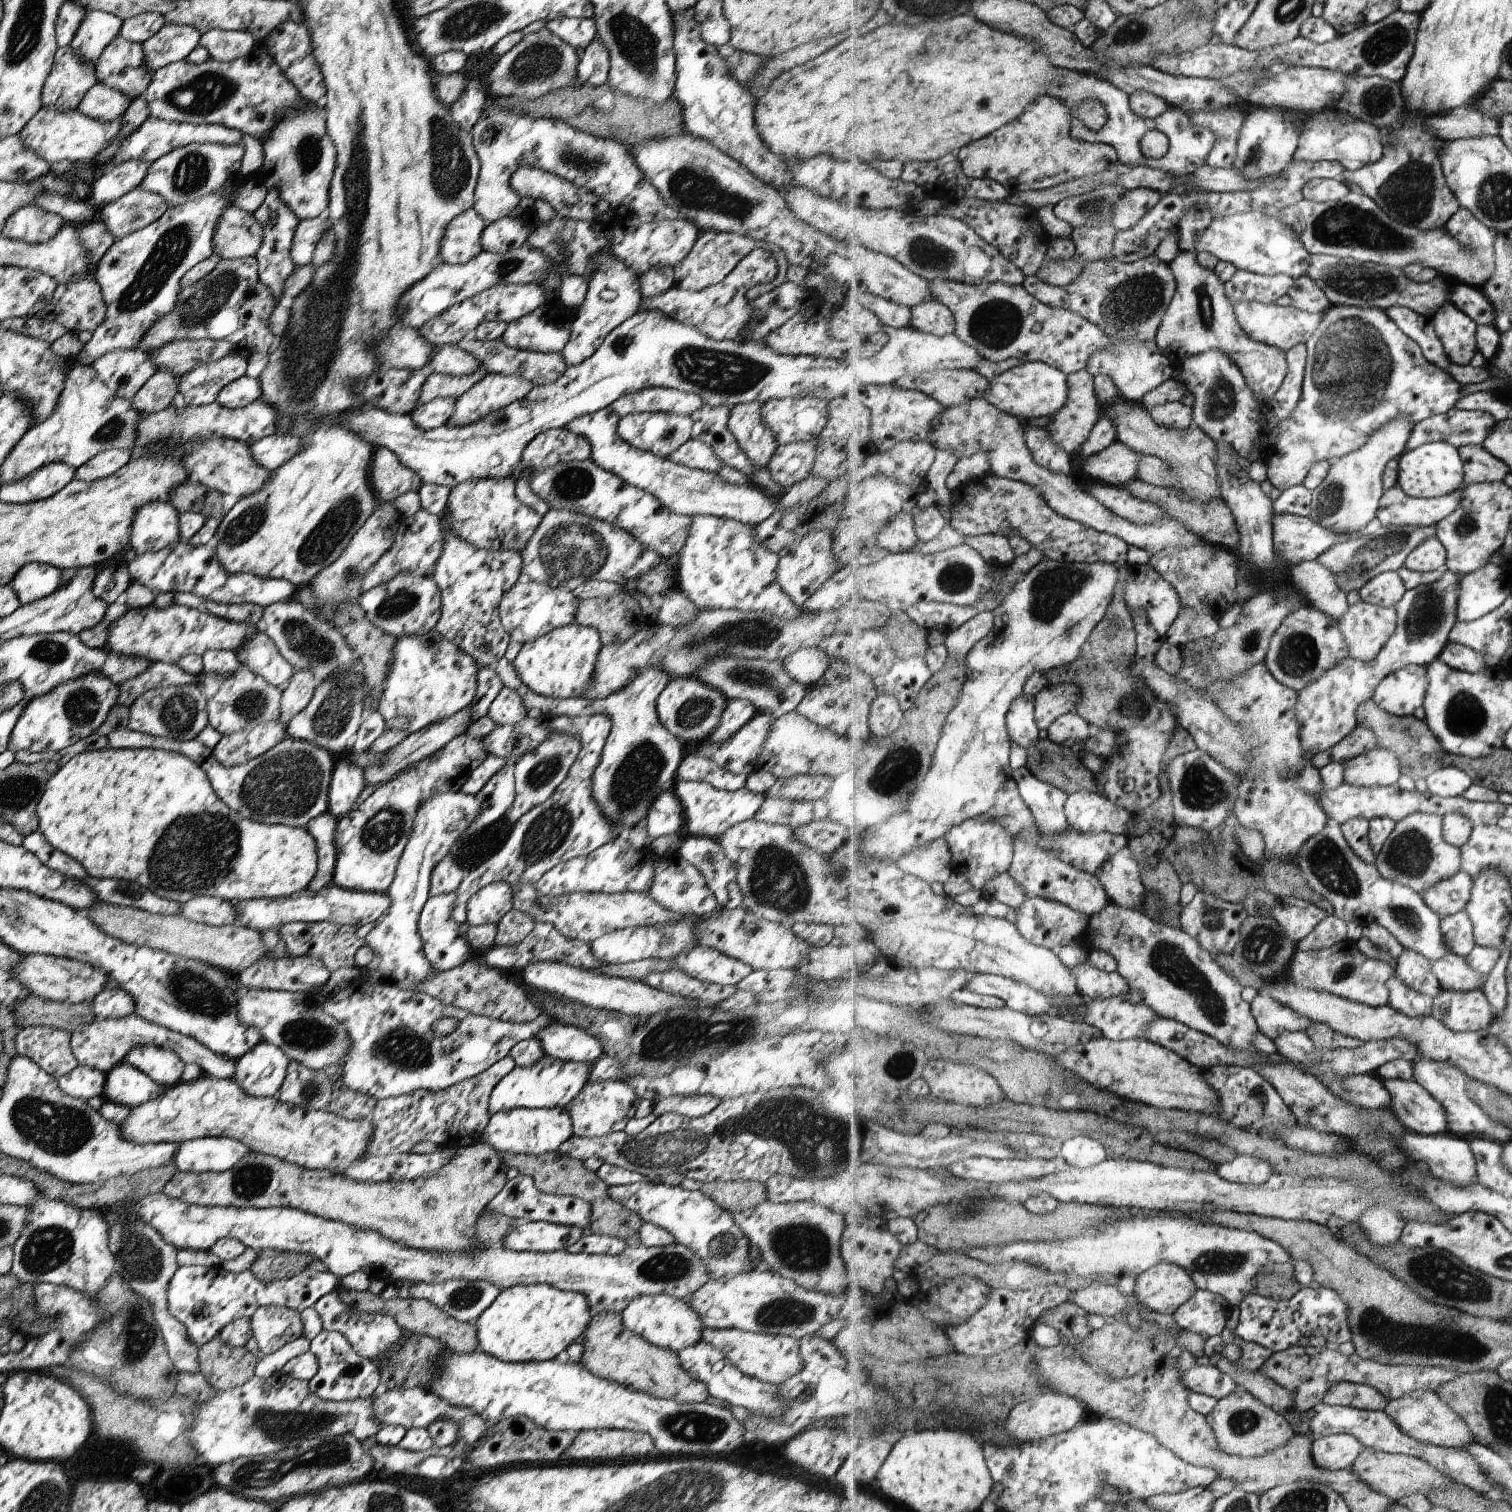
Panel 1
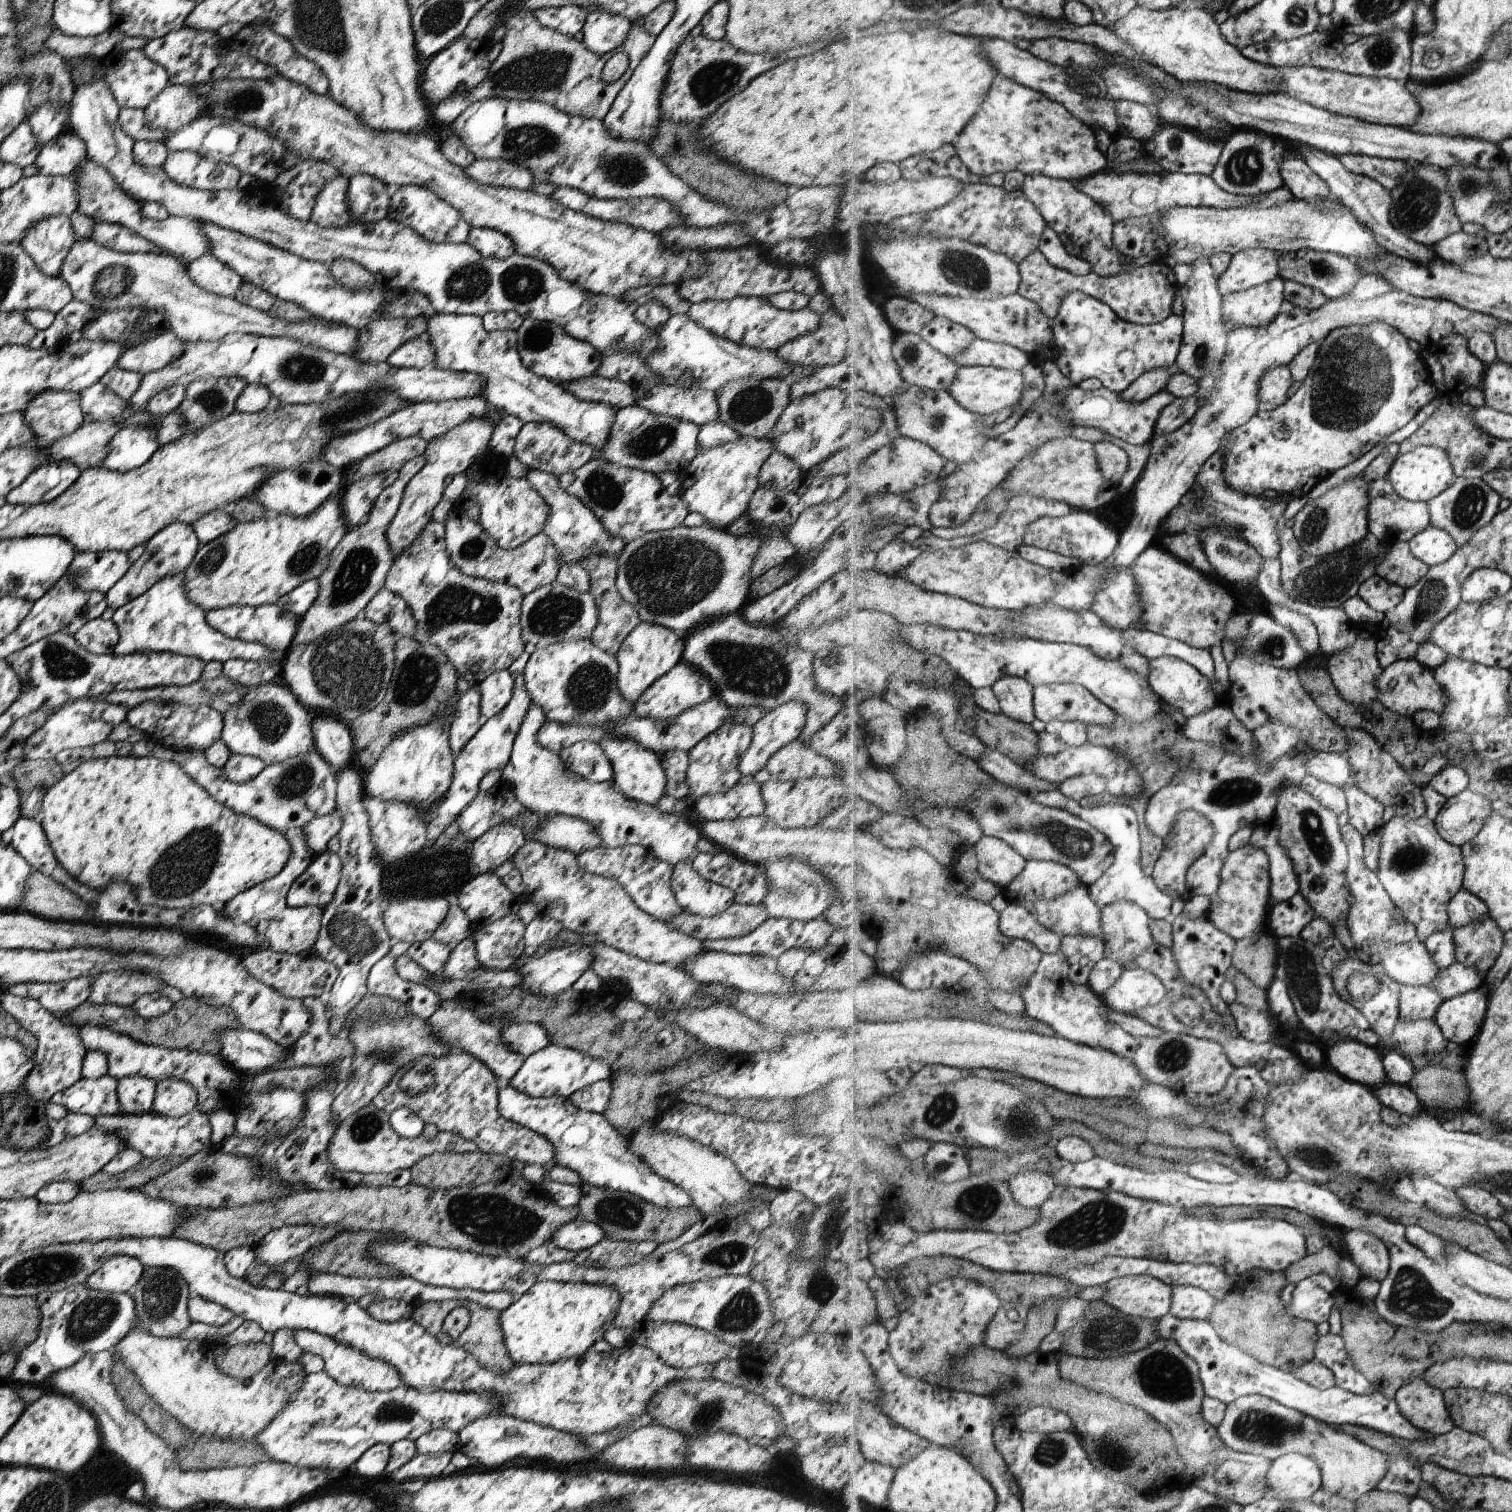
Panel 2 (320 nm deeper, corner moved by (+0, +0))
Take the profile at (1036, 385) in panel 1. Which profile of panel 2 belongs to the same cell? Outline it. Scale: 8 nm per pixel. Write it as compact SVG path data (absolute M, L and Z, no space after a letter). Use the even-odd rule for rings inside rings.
M963 366L959 370L959 378L955 380L953 388L949 393L961 404L965 409L987 416L993 416L1011 408L1013 411L1015 406L1021 400L1023 394L1023 372L1016 369L1001 369L998 367L983 367L983 366Z

